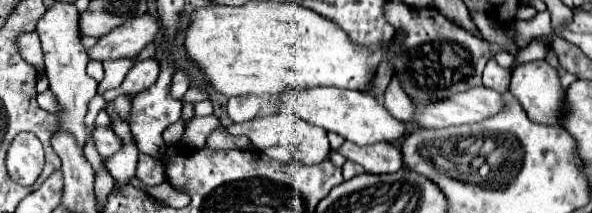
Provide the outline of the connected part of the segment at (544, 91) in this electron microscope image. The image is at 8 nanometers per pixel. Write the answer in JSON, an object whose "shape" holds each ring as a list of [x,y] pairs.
{"shape":[[[546,60],[516,66],[510,92],[520,100],[530,120],[556,124],[560,118],[564,88],[560,86],[558,72]]]}

